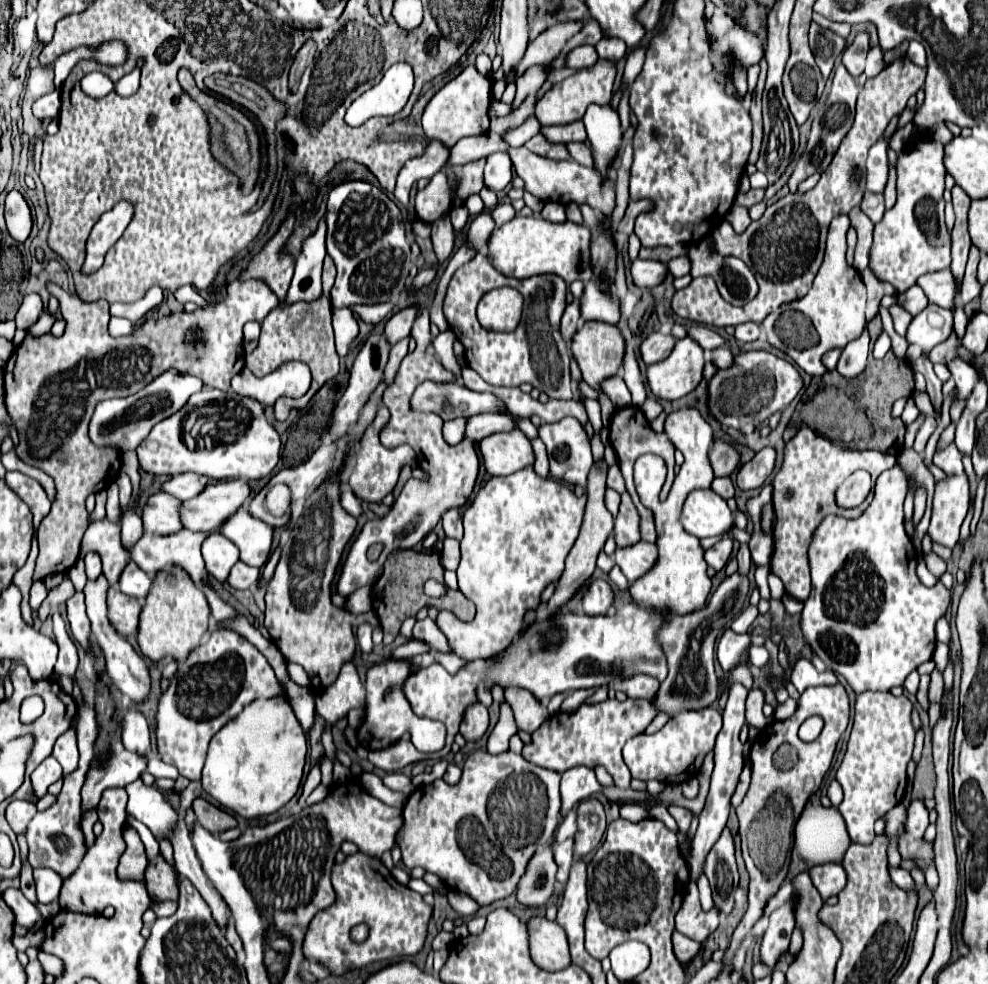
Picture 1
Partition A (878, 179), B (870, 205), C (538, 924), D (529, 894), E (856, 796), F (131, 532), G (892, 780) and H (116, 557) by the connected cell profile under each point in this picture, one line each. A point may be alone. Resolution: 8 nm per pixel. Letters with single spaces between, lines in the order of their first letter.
A
B
C
D
E G
F
H

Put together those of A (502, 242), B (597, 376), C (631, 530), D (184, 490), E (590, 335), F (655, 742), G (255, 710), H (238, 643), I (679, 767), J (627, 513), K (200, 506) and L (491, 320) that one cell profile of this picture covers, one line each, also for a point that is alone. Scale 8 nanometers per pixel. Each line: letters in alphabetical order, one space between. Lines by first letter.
A
B E
C J
D
F I
G
H
K
L

